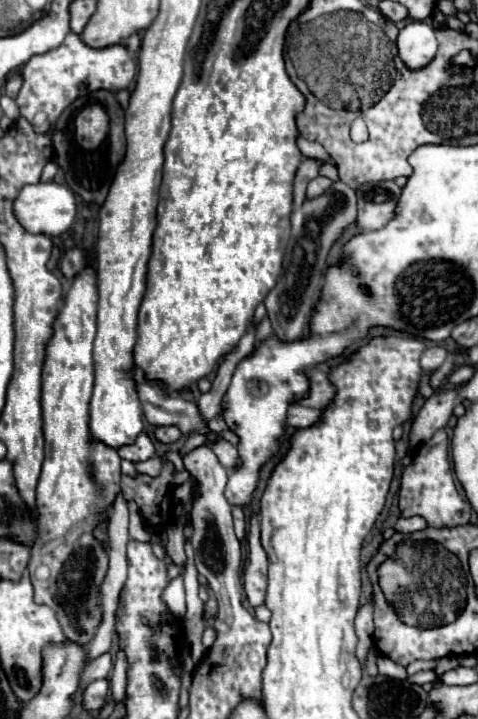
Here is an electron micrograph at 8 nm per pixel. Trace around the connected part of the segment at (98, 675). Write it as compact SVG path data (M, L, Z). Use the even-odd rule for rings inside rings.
M111 653L99 655L99 659L93 659L93 661L89 663L89 667L85 667L83 677L81 677L81 685L87 687L87 685L89 685L91 681L95 681L95 679L105 679L111 667L113 667Z

